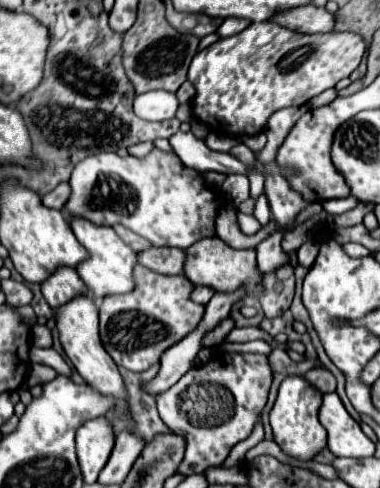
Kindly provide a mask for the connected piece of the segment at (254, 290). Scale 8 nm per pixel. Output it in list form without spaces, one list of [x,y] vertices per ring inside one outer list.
[[[211,236],[211,238],[201,238],[193,246],[187,248],[187,262],[185,262],[185,276],[195,284],[195,286],[211,286],[215,292],[233,292],[243,288],[247,296],[261,298],[265,292],[263,278],[255,266],[255,250],[235,250],[227,246],[221,238]]]

